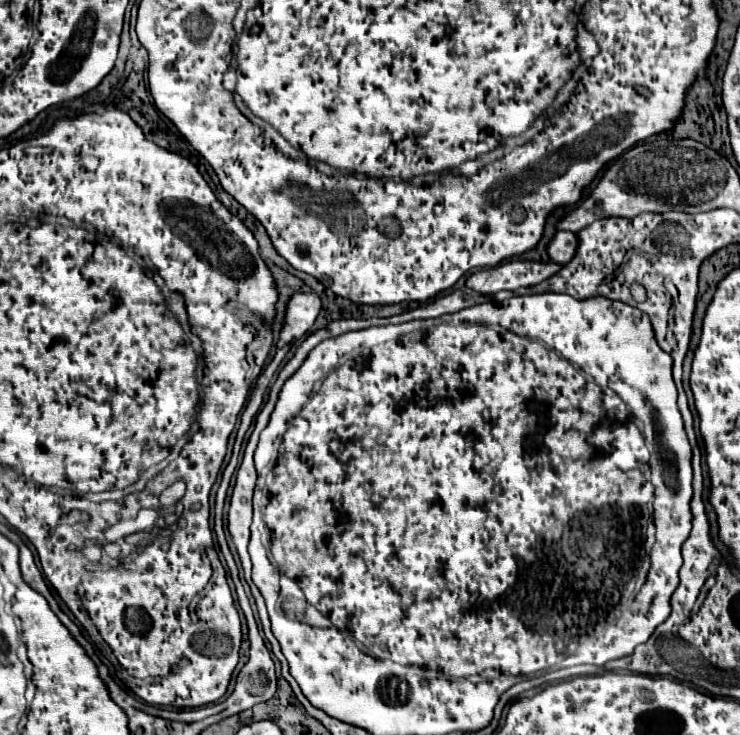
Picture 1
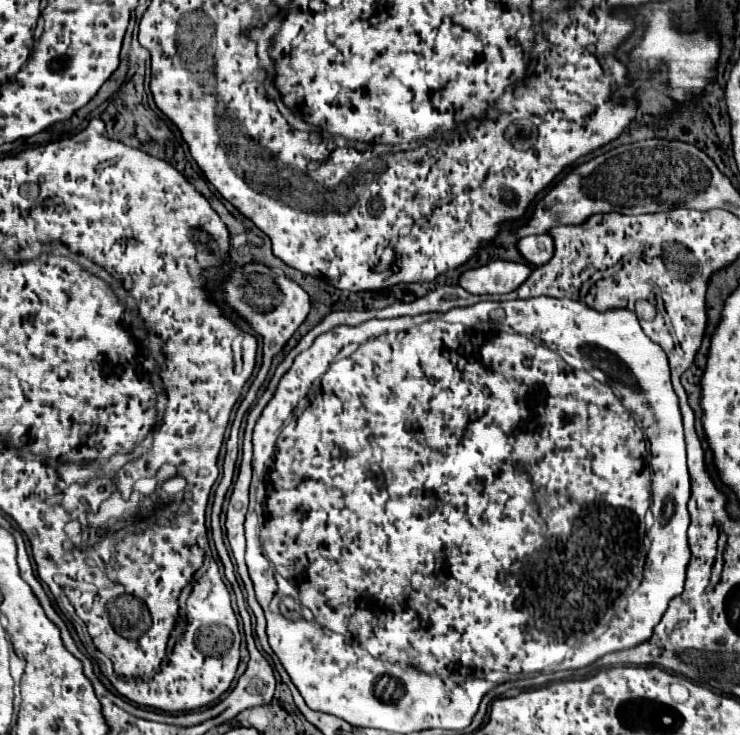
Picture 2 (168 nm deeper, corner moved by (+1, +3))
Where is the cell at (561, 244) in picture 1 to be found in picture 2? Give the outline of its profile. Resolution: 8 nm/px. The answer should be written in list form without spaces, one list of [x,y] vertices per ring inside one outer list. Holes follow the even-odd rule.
[[[532,235],[532,237],[518,239],[516,249],[534,267],[538,267],[540,263],[548,263],[548,259],[550,259],[550,255],[554,251],[552,241],[550,241],[548,235]]]

